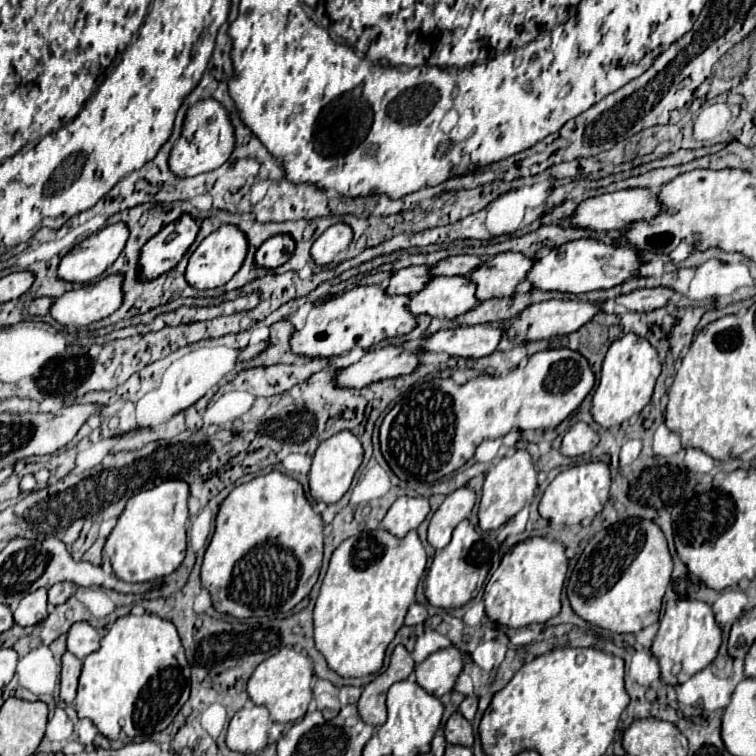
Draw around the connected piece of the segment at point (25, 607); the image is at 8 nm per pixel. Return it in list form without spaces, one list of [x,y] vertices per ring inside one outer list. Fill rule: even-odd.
[[[39,588],[37,592],[27,594],[19,602],[19,606],[13,612],[13,616],[15,616],[15,622],[19,626],[35,626],[35,624],[43,622],[49,616],[49,610],[47,610],[47,590]]]

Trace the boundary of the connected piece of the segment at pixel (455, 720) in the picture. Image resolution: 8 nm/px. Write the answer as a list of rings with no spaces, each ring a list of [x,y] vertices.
[[[455,712],[447,720],[445,738],[447,738],[449,744],[461,744],[461,746],[471,748],[473,746],[473,728],[471,728],[471,724],[459,712]]]

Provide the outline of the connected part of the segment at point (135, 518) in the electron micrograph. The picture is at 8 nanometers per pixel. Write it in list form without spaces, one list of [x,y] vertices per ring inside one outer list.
[[[169,480],[155,486],[153,490],[135,494],[127,502],[103,548],[103,554],[109,558],[111,568],[119,580],[149,582],[165,578],[181,566],[185,558],[185,530],[189,520],[187,498],[189,486],[179,480]]]

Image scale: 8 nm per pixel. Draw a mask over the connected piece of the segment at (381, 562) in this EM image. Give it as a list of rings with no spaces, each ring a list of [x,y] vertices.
[[[377,528],[373,532],[347,538],[333,552],[313,610],[315,646],[325,656],[331,670],[343,678],[361,678],[381,670],[385,650],[395,638],[397,630],[403,626],[409,606],[415,602],[415,590],[425,574],[425,562],[427,554],[417,536],[417,530],[411,530],[405,538],[395,538],[387,530]]]

